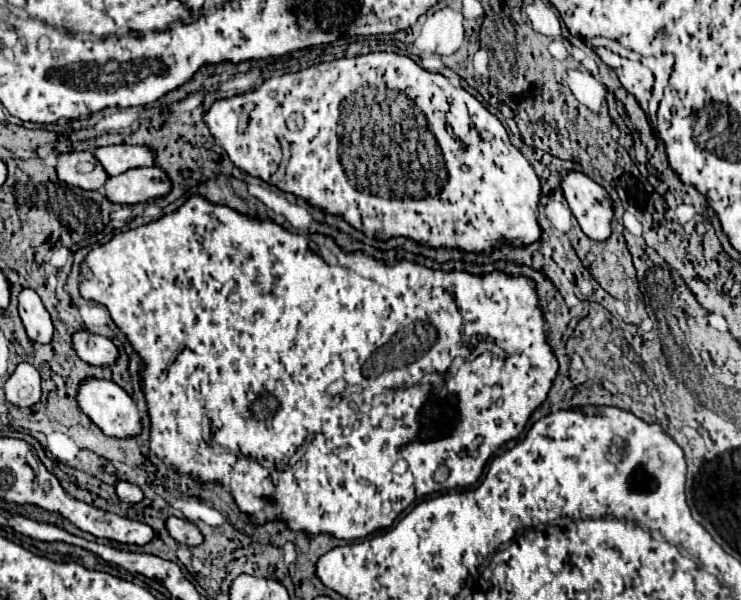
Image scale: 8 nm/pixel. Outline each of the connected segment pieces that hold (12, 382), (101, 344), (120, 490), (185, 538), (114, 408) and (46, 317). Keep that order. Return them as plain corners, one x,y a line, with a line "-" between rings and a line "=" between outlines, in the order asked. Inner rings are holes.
22,362
16,366
14,374
10,374
10,378
6,380
6,400
18,408
30,408
34,404
38,404
40,396
42,396
42,388
40,388
40,372
28,364
=
76,332
74,334
74,350
76,354
92,364
92,366
106,366
106,364
114,364
114,360
118,360
118,348
114,346
112,340
104,338
104,336
96,336
96,334
88,334
88,332
=
118,482
116,484
116,494
122,502
128,502
128,504
136,504
136,502
144,500
144,492
130,482
=
168,518
166,522
166,528
170,532
170,536
184,544
184,546
200,546
204,542
204,536
202,532
198,530
196,524
192,524
190,520
184,520
184,518
=
88,378
82,382
78,392
78,404
84,414
90,416
90,420
106,434
114,438
134,438
138,432
142,432
142,416
134,400
128,396
128,392
114,384
112,380
96,380
=
26,288
20,292
20,304
18,304
20,318
24,322
26,334
40,344
50,344
54,338
54,324
50,318
50,312
42,304
40,296

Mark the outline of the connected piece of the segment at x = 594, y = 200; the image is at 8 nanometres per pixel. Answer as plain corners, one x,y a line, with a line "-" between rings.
568,172
562,178
562,188
582,232
598,242
608,240
614,220
614,202
604,186
582,172

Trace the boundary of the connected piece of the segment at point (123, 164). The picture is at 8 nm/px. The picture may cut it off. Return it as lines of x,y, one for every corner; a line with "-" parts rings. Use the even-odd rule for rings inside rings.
106,146
96,148
94,156
104,166
108,176
118,176
130,168
144,168
156,164
156,152
148,146

